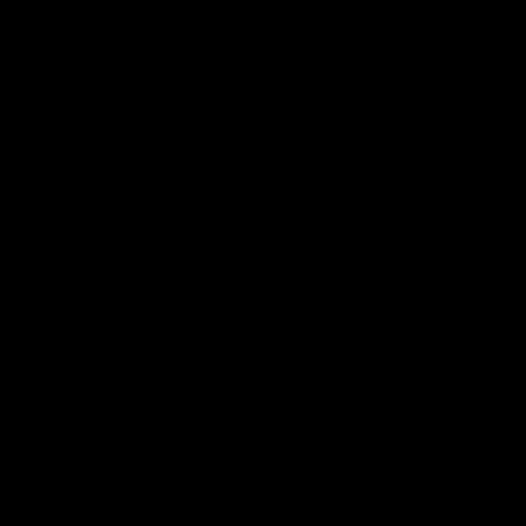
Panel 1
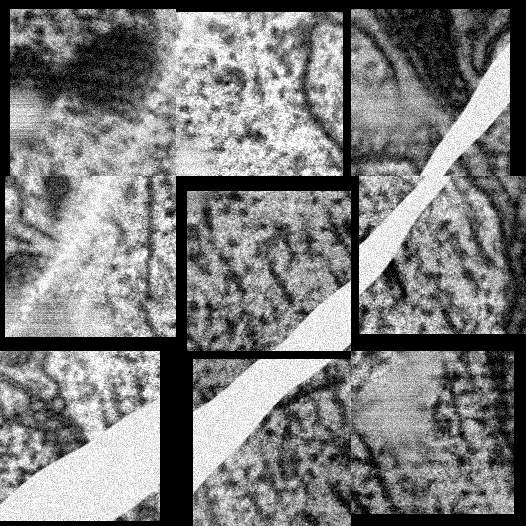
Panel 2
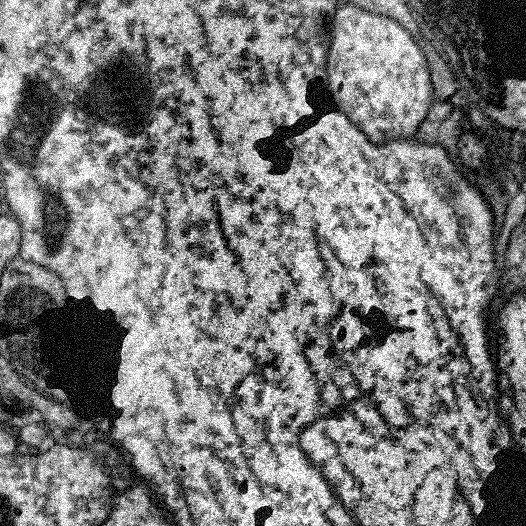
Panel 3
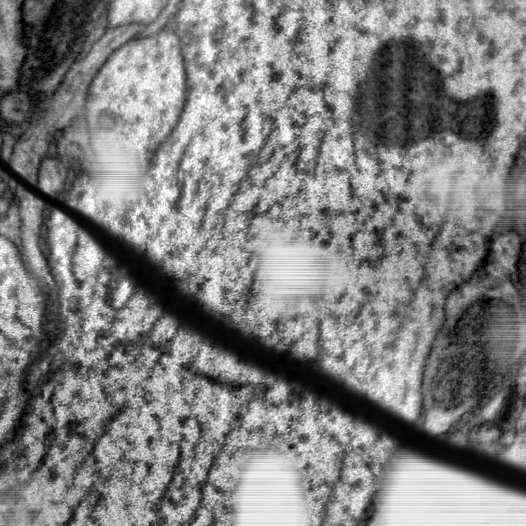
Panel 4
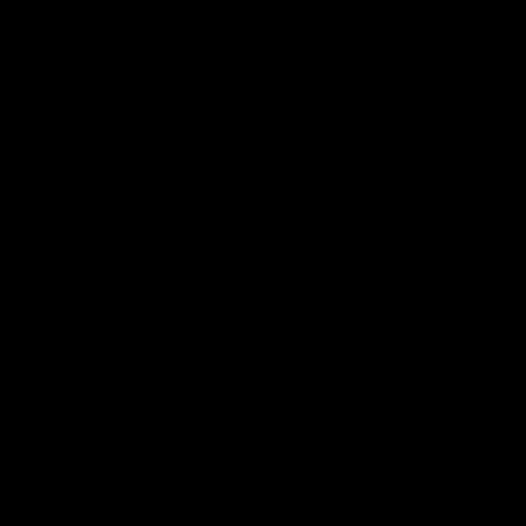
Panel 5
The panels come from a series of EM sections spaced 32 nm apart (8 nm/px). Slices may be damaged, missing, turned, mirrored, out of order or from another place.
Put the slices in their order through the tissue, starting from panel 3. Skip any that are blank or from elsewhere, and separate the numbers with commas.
3, 2, 4

